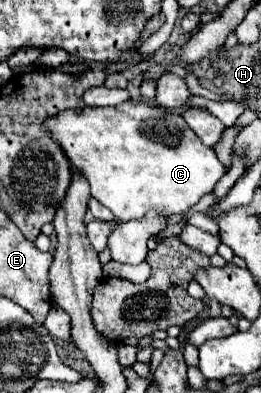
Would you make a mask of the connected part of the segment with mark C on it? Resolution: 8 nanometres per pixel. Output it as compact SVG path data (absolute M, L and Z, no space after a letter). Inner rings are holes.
M125 101L115 107L83 107L67 109L45 123L49 135L61 143L61 151L71 163L71 169L81 173L91 187L91 195L105 205L119 223L141 219L147 211L165 215L189 211L205 193L211 193L215 183L225 175L215 151L205 147L189 125L177 113L165 113L145 101Z

